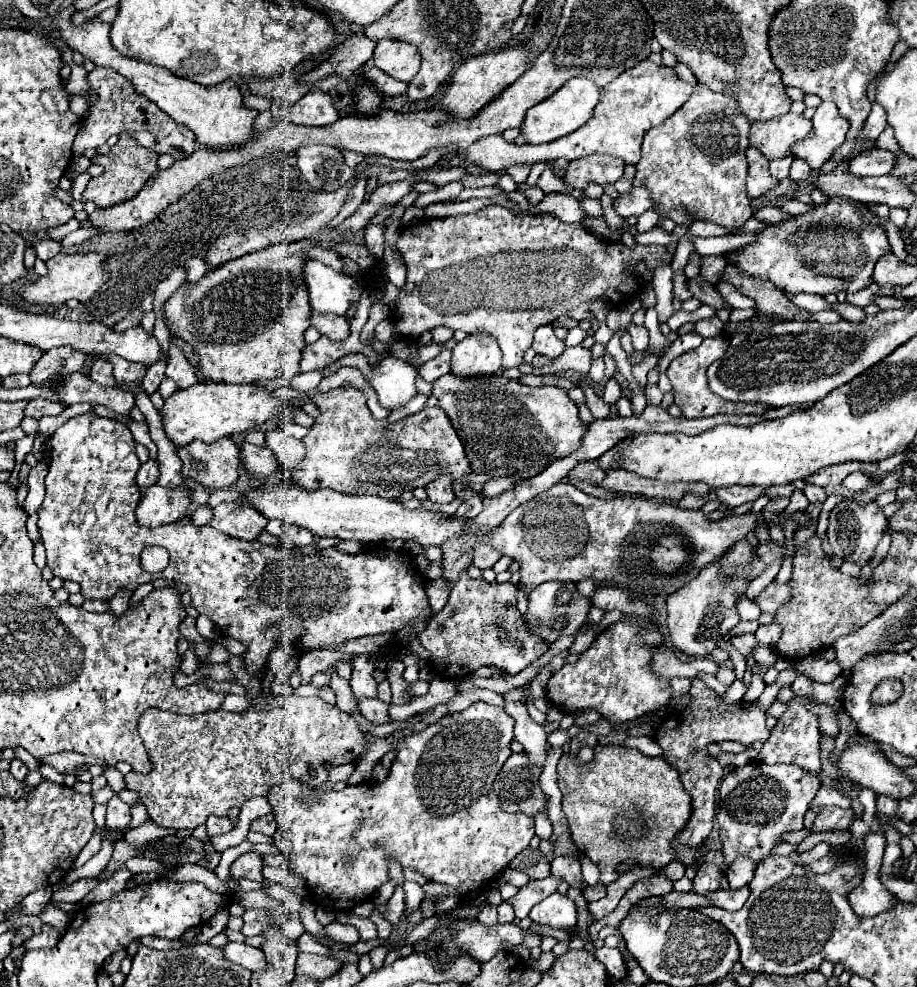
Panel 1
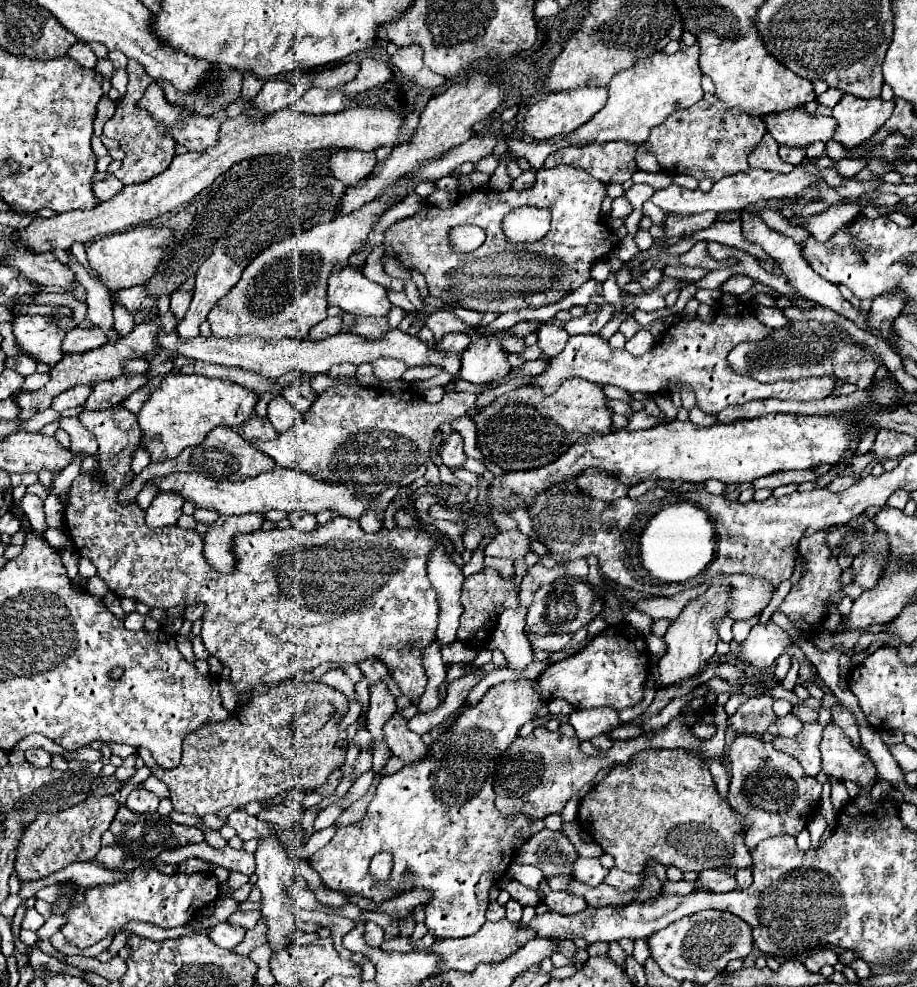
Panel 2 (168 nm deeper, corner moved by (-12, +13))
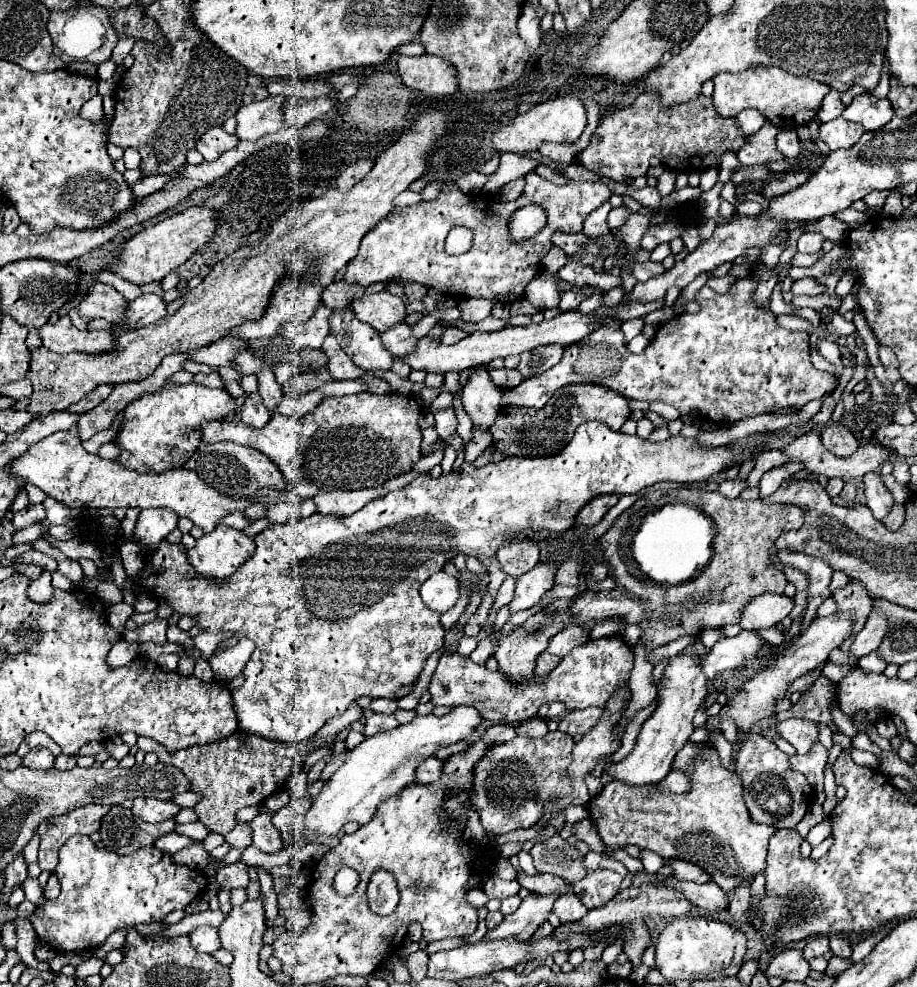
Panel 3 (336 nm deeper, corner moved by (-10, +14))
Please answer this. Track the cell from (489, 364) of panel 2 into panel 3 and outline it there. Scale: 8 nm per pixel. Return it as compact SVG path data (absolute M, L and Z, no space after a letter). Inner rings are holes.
M479 368L467 386L463 388L463 408L469 414L473 426L487 432L501 412L503 390L495 386L487 374L487 368Z

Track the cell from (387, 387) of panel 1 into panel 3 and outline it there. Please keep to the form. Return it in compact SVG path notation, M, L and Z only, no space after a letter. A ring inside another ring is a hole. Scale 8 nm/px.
M347 306L331 312L331 334L339 340L341 350L363 370L391 370L393 356L383 348L373 326L355 318Z

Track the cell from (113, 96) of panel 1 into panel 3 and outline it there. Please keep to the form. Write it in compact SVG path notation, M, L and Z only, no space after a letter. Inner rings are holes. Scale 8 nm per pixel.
M217 126L217 128L211 128L211 130L205 132L205 136L197 142L197 150L203 154L203 158L205 158L207 162L213 162L213 160L217 160L223 152L235 148L237 142L239 142L239 140L237 140L235 136L227 134L223 128Z

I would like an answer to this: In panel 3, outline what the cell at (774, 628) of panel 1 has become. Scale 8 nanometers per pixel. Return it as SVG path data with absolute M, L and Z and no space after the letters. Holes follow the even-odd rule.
M741 630L733 638L721 638L709 652L701 658L701 668L707 680L713 680L719 672L739 668L743 662L753 658L755 650L761 648L765 640L749 630Z

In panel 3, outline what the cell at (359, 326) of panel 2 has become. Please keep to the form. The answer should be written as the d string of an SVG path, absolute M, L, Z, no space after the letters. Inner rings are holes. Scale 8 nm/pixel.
M401 324L393 330L389 330L389 334L381 334L381 342L395 358L403 358L403 356L411 354L417 346L417 338L413 336L413 332L407 324Z

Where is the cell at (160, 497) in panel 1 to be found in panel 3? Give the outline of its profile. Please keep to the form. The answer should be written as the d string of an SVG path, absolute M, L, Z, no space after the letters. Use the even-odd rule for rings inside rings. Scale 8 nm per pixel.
M141 510L133 530L133 540L139 548L145 548L145 554L151 554L157 550L157 544L177 528L177 522L179 518L173 510Z

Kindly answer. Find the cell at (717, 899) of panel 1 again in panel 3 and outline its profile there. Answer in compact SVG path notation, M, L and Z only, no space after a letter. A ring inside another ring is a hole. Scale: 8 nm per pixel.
M667 860L667 866L673 868L673 876L687 880L687 882L695 882L695 884L705 884L709 882L709 874L705 874L705 870L701 870L697 864L685 862L685 860Z

